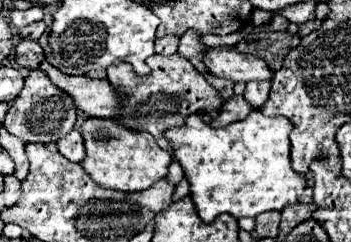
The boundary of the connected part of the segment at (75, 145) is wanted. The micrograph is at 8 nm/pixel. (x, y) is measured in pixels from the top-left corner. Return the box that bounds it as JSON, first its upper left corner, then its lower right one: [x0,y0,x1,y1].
[57,129,85,163]

